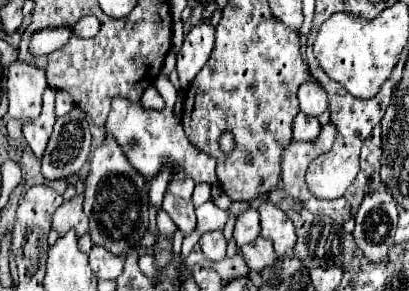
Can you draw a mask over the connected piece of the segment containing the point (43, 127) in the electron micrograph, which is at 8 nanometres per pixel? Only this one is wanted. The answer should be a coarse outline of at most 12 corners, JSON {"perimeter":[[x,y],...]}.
{"perimeter":[[44,92],[42,114],[22,126],[24,140],[36,158],[44,156],[52,134],[54,92]]}

